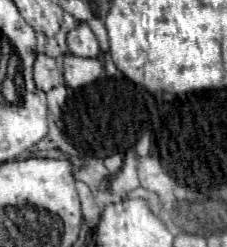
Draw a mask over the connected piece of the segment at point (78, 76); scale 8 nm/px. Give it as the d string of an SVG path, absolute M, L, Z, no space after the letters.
M74 54L64 56L64 80L70 88L92 84L102 74L102 62L98 58L80 58Z

